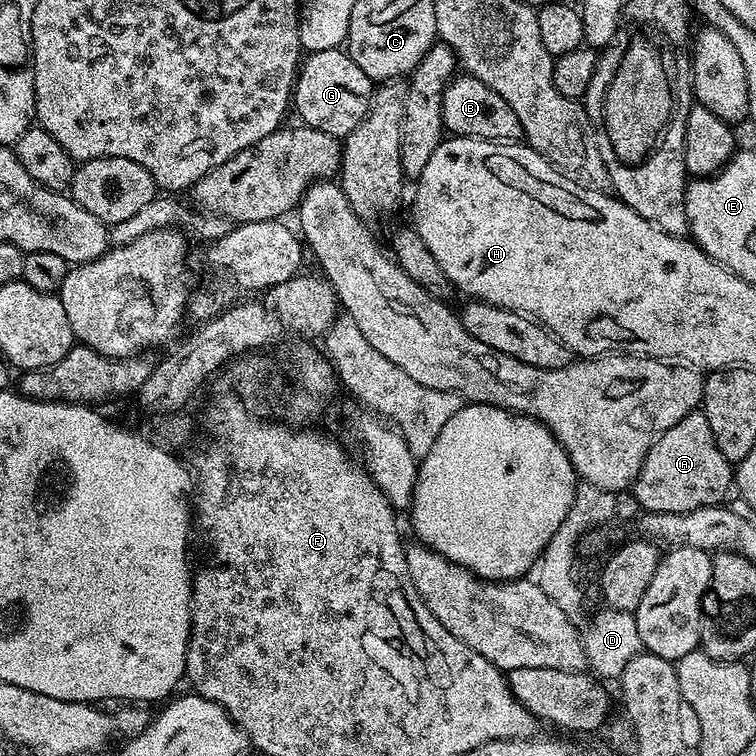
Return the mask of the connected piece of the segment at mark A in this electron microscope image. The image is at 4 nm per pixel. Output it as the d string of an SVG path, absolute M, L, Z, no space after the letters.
M703 410L691 412L682 418L682 422L678 422L674 426L670 426L670 430L666 430L666 434L659 436L654 442L654 446L650 446L650 454L646 454L646 462L642 462L642 470L638 474L636 483L632 485L631 495L636 495L636 500L641 504L644 512L661 512L662 514L678 514L685 512L694 512L699 508L714 508L725 503L724 500L728 496L728 491L734 488L734 468L733 465L722 454L722 450L718 450L718 442L714 442L714 430L710 430L710 422L706 418Z

